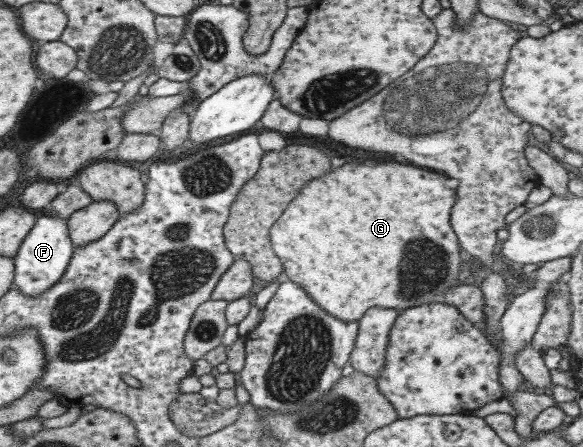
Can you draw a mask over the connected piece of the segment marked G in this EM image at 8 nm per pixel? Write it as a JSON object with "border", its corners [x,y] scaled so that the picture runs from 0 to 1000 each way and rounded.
{"border":[[[688,362],[588,367],[588,371],[561,385],[561,394],[547,394],[509,427],[479,483],[479,492],[463,510],[465,555],[482,584],[489,617],[499,631],[509,633],[547,689],[581,716],[614,718],[623,700],[636,687],[696,691],[736,676],[751,676],[751,667],[768,649],[770,640],[786,635],[784,604],[792,586],[787,577],[789,546],[770,501],[770,477],[782,450],[782,421],[768,421],[763,416],[763,407],[767,407],[765,394],[705,371],[705,367],[688,367]]]}

